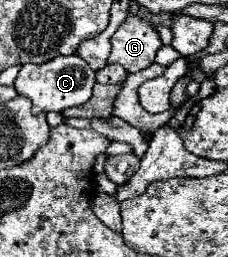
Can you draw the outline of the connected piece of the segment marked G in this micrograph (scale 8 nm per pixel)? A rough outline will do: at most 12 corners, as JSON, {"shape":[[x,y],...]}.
{"shape":[[129,16],[111,36],[109,62],[127,72],[153,64],[163,46],[147,20]]}

